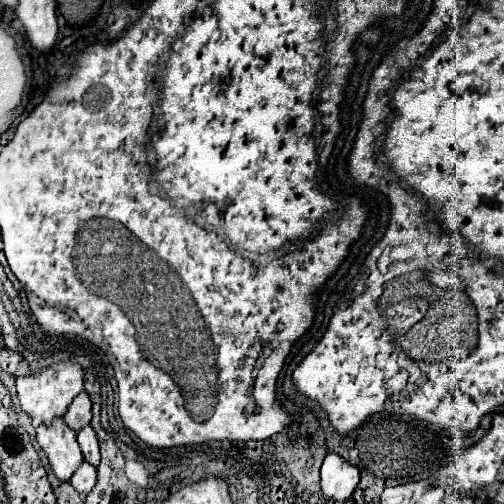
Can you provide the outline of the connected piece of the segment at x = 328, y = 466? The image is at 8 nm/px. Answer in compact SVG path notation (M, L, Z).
M329 452L321 466L321 488L327 498L347 500L359 484L359 468Z

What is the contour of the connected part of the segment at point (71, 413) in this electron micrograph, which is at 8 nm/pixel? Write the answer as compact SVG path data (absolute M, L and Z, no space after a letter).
M85 390L79 396L75 396L73 404L69 404L63 418L67 424L71 424L69 428L73 428L73 430L81 430L85 424L91 422L91 400Z

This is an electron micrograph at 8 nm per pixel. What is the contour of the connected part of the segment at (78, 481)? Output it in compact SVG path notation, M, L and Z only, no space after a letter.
M85 462L71 476L73 488L81 494L87 494L95 486L95 482L97 482L97 468L91 466L91 464L85 464Z

